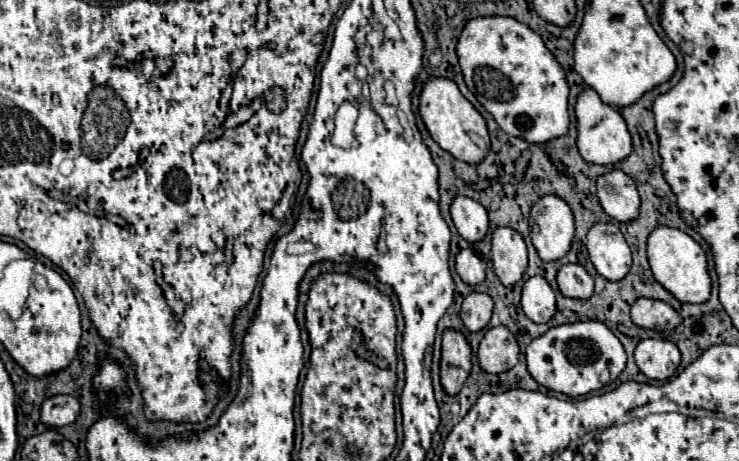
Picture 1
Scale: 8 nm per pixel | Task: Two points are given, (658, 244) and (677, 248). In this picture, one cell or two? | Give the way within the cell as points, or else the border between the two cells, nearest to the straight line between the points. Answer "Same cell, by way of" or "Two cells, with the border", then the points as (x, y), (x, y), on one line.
Same cell, by way of (669, 240)

